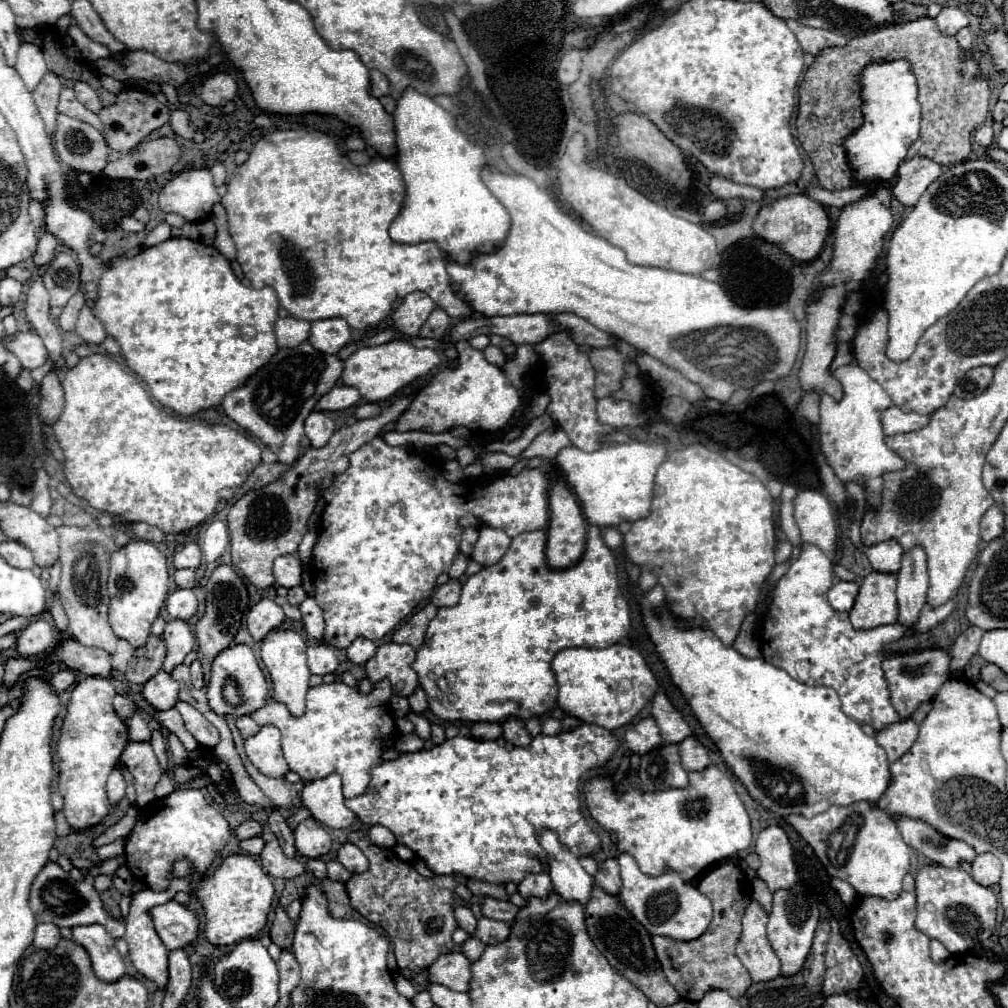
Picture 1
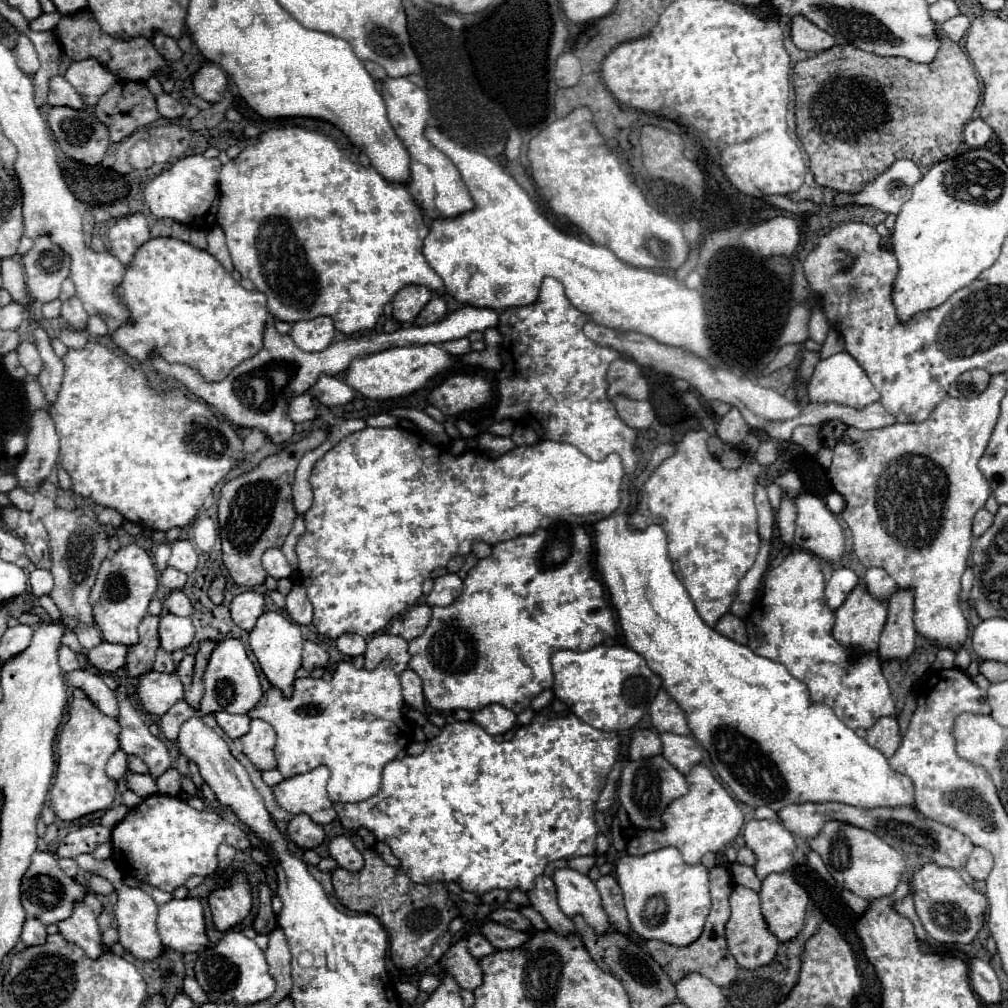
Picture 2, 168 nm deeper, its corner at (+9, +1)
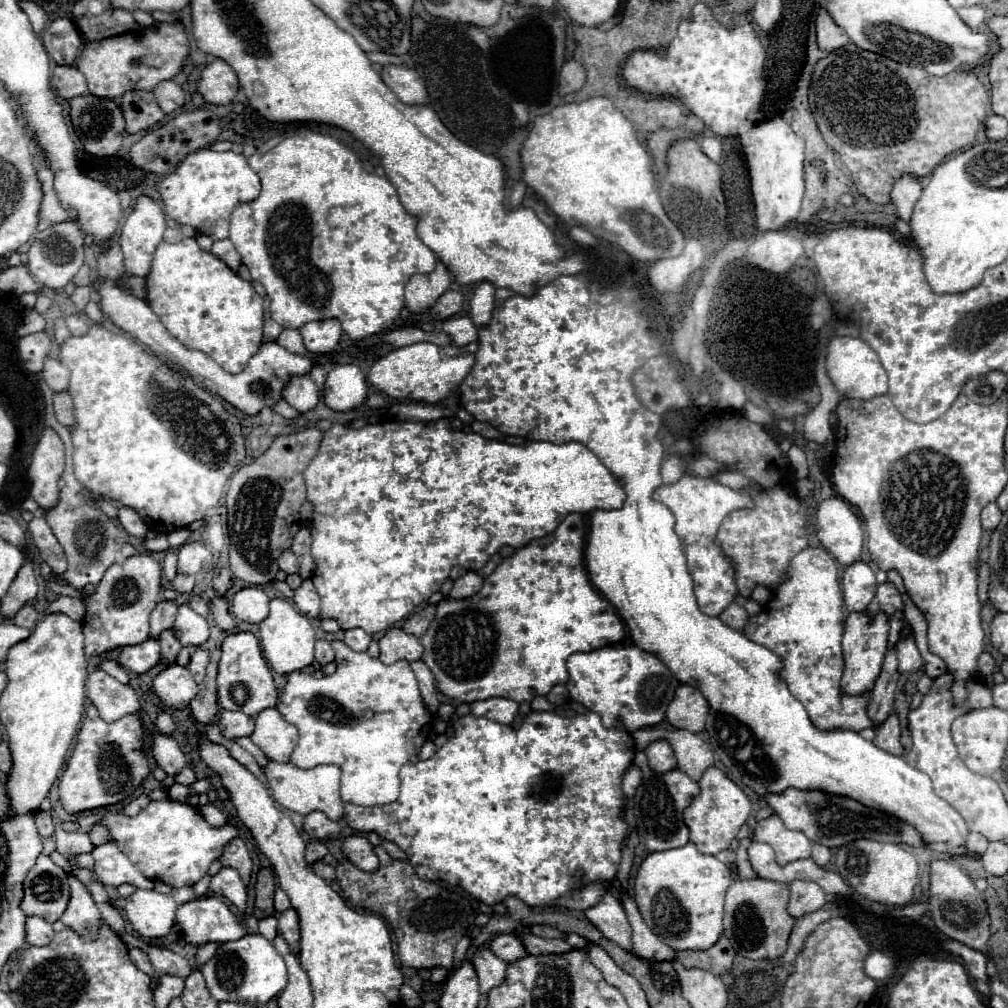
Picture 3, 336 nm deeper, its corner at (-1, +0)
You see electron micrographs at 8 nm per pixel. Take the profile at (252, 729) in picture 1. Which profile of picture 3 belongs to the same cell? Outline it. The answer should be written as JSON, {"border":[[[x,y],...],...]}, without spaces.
{"border":[[[222,710],[218,726],[224,738],[240,738],[240,736],[250,736],[254,732],[254,720],[244,712]]]}

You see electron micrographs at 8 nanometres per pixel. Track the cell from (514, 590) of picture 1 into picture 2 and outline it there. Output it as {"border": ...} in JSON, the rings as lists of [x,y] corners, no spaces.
{"border":[[[572,527],[570,531],[570,557],[560,563],[560,565],[554,565],[554,567],[548,567],[544,569],[542,567],[542,549],[548,545],[548,539],[550,539],[550,533],[546,529],[538,529],[534,535],[520,535],[516,539],[508,539],[508,541],[502,541],[502,543],[496,543],[492,547],[492,555],[486,557],[486,559],[480,559],[466,575],[464,579],[464,589],[462,589],[462,595],[448,607],[434,607],[432,609],[432,619],[426,627],[426,631],[416,637],[414,641],[410,641],[408,645],[408,653],[410,653],[410,669],[418,673],[418,677],[422,679],[424,683],[424,699],[426,703],[434,709],[434,711],[456,711],[456,709],[466,709],[470,713],[474,711],[480,711],[482,707],[488,707],[490,703],[500,703],[502,707],[514,711],[516,715],[526,711],[528,705],[532,703],[532,699],[542,693],[544,689],[550,689],[552,683],[554,683],[554,677],[552,677],[552,667],[550,667],[550,657],[552,653],[560,651],[560,649],[574,649],[574,651],[588,651],[596,645],[600,645],[604,639],[608,637],[614,637],[616,635],[616,617],[614,617],[614,611],[606,599],[606,593],[604,593],[604,585],[602,581],[596,577],[594,569],[592,569],[592,537],[588,535],[588,531],[584,527]]]}

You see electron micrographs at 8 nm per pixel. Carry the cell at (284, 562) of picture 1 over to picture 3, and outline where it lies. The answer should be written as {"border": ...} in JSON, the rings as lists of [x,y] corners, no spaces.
{"border":[[[284,550],[278,558],[278,566],[280,570],[284,570],[286,574],[296,574],[298,572],[298,560],[296,556],[292,554],[292,550]]]}

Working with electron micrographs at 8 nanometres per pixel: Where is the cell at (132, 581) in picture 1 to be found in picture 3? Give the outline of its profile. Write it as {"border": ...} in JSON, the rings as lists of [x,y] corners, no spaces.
{"border":[[[136,554],[124,564],[112,564],[96,586],[94,594],[84,600],[86,616],[82,620],[86,638],[86,656],[102,656],[110,650],[142,644],[150,638],[150,612],[158,602],[160,566],[148,554]]]}

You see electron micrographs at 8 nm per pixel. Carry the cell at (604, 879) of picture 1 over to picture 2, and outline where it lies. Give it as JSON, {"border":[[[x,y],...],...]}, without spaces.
{"border":[[[602,875],[596,883],[596,889],[602,897],[602,905],[610,917],[610,923],[622,931],[622,933],[628,933],[630,931],[630,925],[628,925],[628,917],[626,917],[626,909],[624,909],[624,903],[622,903],[622,891],[618,887],[618,881],[614,875]]]}

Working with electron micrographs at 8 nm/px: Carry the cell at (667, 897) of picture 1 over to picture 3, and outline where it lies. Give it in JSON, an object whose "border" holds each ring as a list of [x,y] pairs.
{"border":[[[696,844],[654,852],[644,858],[634,880],[634,900],[638,910],[648,924],[648,928],[674,950],[706,950],[716,944],[722,936],[722,916],[724,916],[724,894],[732,884],[730,868],[712,854],[702,854]]]}

